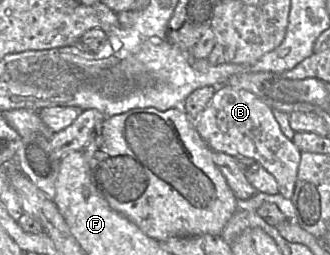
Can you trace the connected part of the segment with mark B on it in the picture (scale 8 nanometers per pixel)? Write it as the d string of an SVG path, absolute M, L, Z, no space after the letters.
M221 85L197 120L195 127L212 151L232 157L254 159L277 181L279 193L291 199L294 194L301 151L281 131L272 109L257 96L242 89Z

